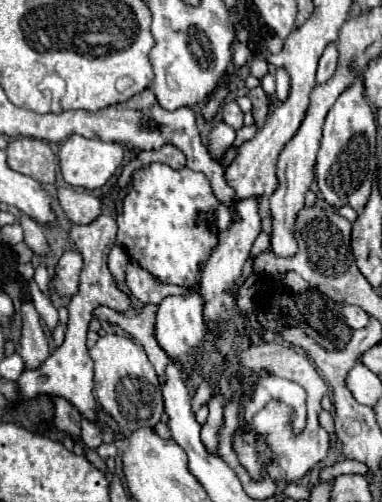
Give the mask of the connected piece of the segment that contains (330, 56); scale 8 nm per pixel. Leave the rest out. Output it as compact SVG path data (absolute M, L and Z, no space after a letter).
M330 43L322 57L320 57L320 63L318 63L318 75L316 75L316 81L322 83L322 79L330 79L330 75L334 73L334 67L338 63L338 49L334 43Z

